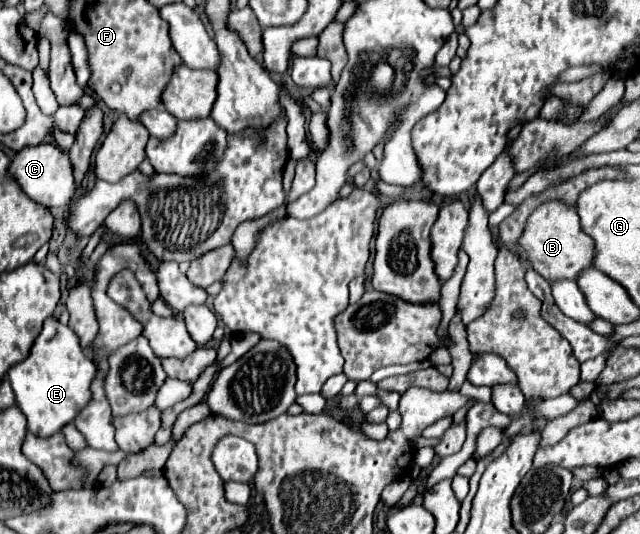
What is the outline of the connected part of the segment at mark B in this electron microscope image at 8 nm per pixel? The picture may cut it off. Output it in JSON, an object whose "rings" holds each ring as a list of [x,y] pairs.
{"rings":[[[544,201],[538,205],[524,225],[524,233],[516,241],[516,247],[526,253],[534,271],[538,271],[544,279],[576,279],[578,273],[592,265],[594,257],[594,243],[592,239],[580,229],[580,219],[574,207],[562,201]]]}

